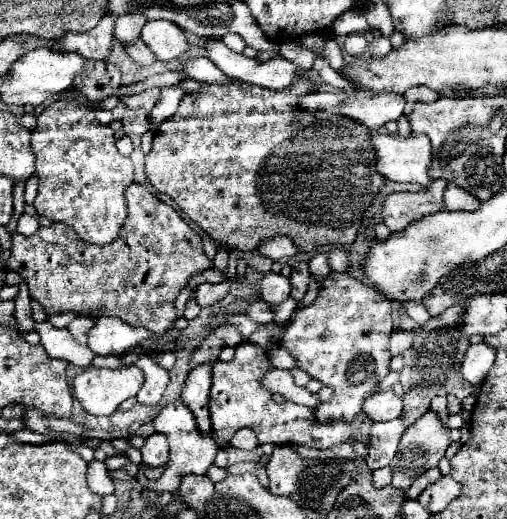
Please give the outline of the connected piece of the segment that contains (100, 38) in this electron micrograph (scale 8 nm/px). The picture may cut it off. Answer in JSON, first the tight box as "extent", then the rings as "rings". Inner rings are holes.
{"extent":[49,16,115,60],"rings":[[[103,16],[101,22],[89,32],[65,32],[57,40],[53,40],[49,48],[59,52],[77,52],[79,56],[91,60],[107,60],[113,44],[113,28],[115,18]]]}

